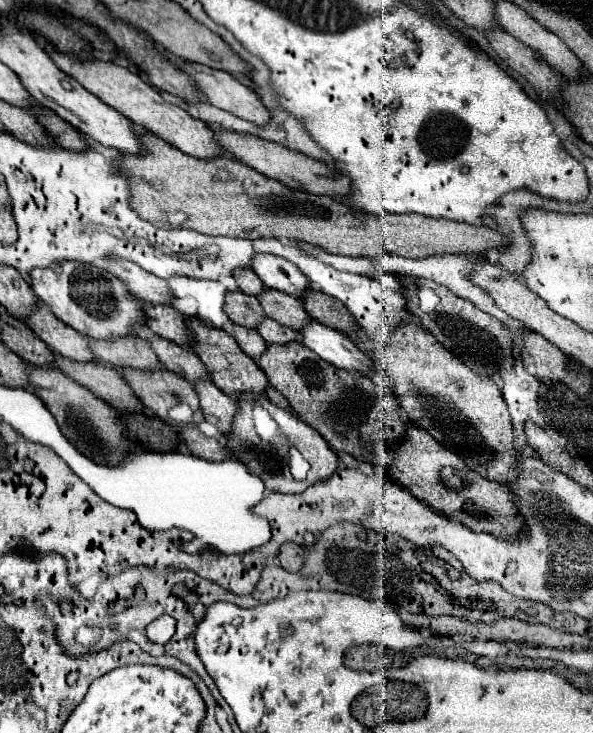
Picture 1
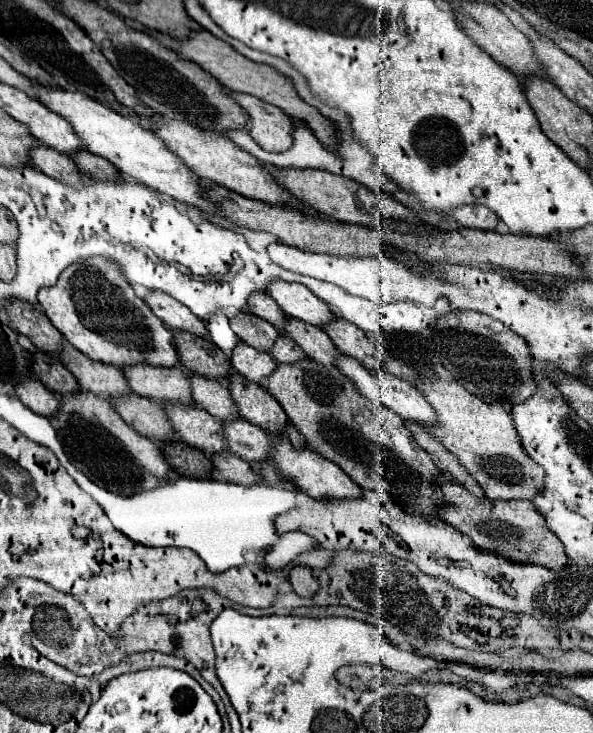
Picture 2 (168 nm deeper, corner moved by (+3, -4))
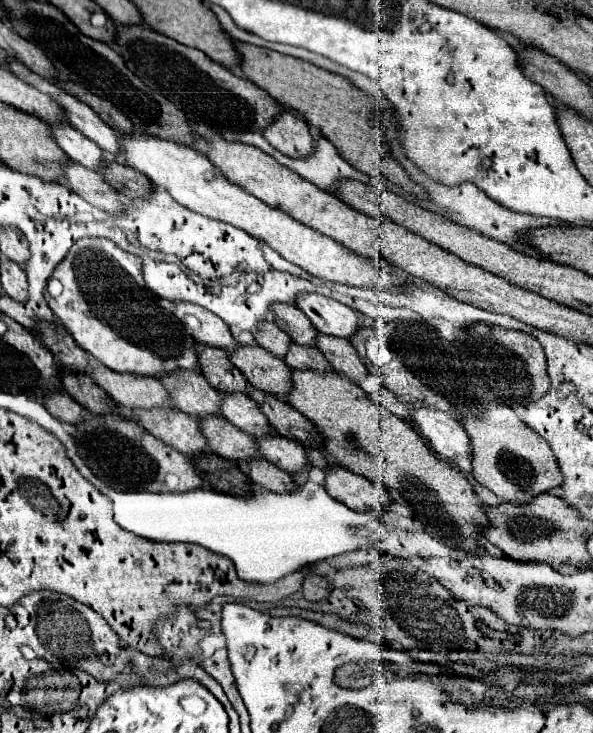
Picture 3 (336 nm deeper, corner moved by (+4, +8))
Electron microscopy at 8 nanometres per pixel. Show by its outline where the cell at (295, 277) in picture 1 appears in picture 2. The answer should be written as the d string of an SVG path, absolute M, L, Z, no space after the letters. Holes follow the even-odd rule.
M277 280L269 286L269 294L273 296L273 300L277 300L277 304L287 316L299 318L305 324L325 328L335 318L329 306L323 300L319 300L303 284L291 284L291 282Z

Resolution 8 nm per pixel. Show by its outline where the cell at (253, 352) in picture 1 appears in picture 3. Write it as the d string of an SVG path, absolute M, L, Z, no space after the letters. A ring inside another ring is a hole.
M238 346L232 350L230 360L258 390L272 396L284 396L290 390L290 368L268 350L260 346Z

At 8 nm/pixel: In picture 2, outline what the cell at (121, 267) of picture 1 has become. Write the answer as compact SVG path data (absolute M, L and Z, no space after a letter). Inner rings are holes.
M149 292L145 302L153 310L153 314L159 316L171 330L191 332L193 336L199 338L207 336L205 322L197 318L187 306L181 306L177 300L173 300L171 296L165 296L163 292Z

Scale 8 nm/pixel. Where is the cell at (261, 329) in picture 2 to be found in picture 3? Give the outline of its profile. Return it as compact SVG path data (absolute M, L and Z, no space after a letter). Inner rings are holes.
M274 322L260 324L260 328L256 328L254 332L254 338L258 346L270 350L276 358L284 358L288 344L290 344L290 338Z

